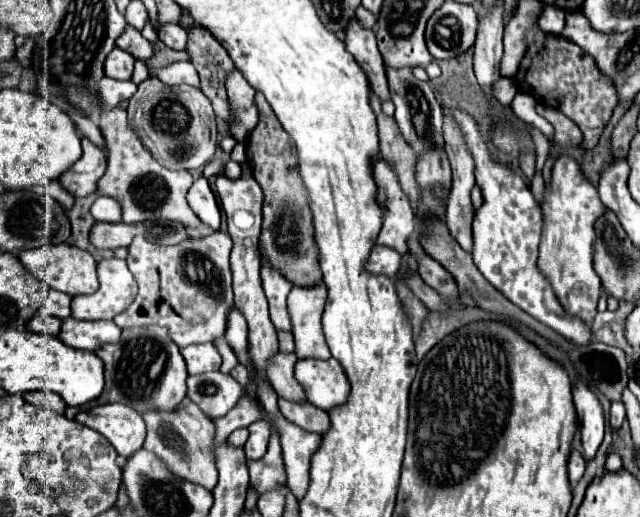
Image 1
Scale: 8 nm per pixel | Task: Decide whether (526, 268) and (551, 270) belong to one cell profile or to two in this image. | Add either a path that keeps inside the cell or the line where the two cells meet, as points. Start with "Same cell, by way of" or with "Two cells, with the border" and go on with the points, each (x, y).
Two cells, with the border (543, 230), (539, 245), (537, 267), (543, 279), (550, 283), (555, 299), (558, 299), (563, 308)

